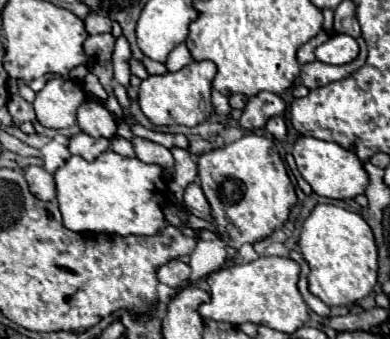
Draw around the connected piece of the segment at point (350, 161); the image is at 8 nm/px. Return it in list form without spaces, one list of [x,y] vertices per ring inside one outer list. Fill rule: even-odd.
[[[301,136],[295,142],[293,158],[297,162],[297,170],[303,176],[303,180],[319,196],[349,200],[363,194],[369,184],[369,176],[363,168],[363,162],[355,154],[355,148],[343,148],[337,142],[325,142],[311,136]]]

